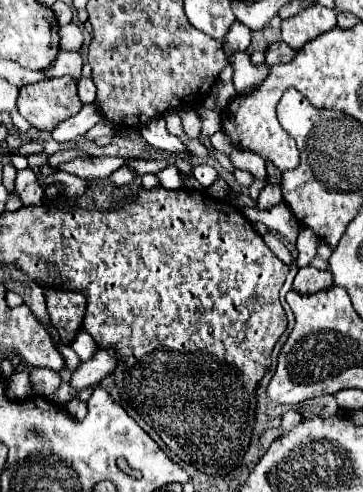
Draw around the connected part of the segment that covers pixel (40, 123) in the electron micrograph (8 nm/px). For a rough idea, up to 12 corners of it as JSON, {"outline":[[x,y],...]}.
{"outline":[[54,77],[24,85],[18,113],[52,131],[76,115],[76,79]]}

